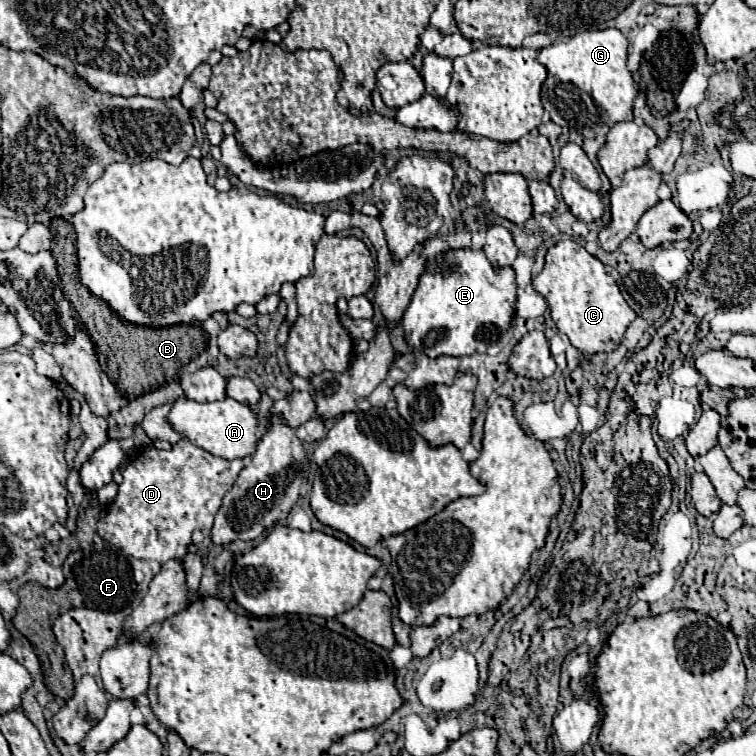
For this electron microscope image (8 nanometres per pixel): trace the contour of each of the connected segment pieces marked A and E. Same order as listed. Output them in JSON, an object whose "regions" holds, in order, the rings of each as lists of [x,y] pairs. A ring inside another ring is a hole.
{"regions":[[[[229,397],[213,403],[177,399],[167,419],[179,433],[185,433],[187,439],[191,439],[197,447],[209,451],[215,457],[223,457],[227,461],[253,455],[259,443],[259,423],[257,423],[255,411],[249,405],[237,403],[235,399],[229,399]]],[[[445,251],[445,255],[429,259],[419,277],[419,285],[401,319],[405,341],[431,359],[439,355],[463,357],[485,353],[509,329],[515,297],[517,283],[511,267],[493,269],[483,251]]]]}

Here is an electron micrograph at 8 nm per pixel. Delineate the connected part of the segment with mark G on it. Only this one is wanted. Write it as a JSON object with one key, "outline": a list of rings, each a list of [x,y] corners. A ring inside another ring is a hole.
{"outline":[[[619,29],[583,31],[569,41],[555,41],[539,51],[537,61],[547,69],[541,103],[553,123],[575,129],[585,137],[597,137],[607,135],[615,123],[633,119],[631,103],[637,89],[627,69],[627,39]]]}

